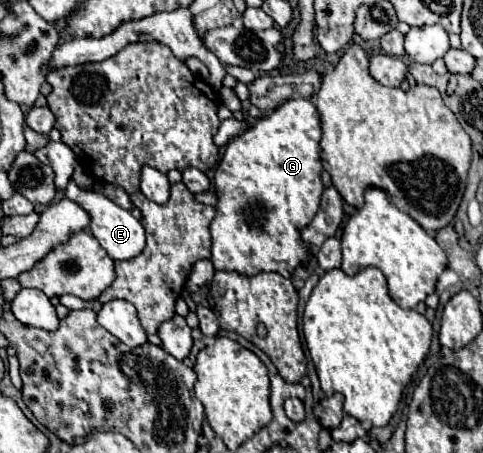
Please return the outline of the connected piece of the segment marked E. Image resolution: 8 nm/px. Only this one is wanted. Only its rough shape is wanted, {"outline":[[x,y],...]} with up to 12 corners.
{"outline":[[74,178],[66,198],[90,216],[88,230],[112,260],[142,252],[142,224],[94,186]]}

